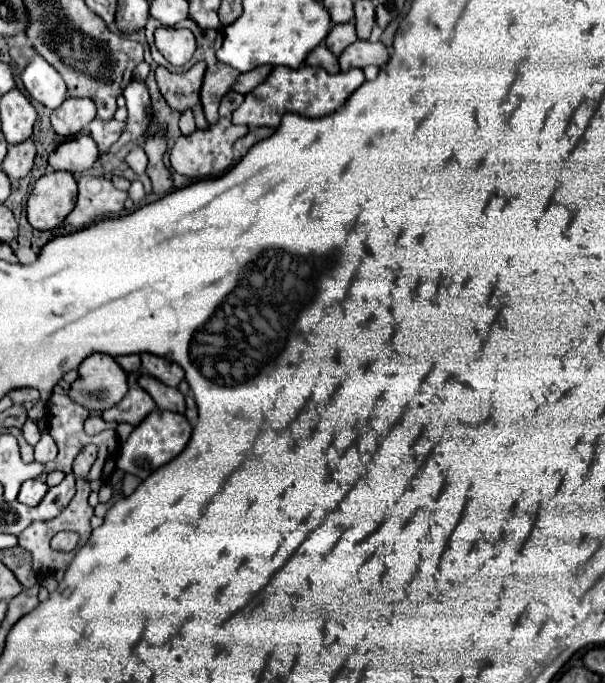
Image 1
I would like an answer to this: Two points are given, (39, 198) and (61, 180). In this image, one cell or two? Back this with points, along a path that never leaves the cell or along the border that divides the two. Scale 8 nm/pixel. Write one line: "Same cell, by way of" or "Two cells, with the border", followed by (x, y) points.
Same cell, by way of (55, 196)

